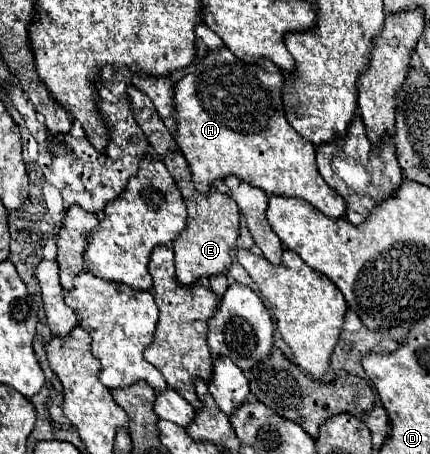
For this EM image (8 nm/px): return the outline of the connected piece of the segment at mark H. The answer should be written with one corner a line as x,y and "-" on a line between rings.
225,46
217,52
209,52
197,66
181,78
175,86
175,118
177,118
177,144
183,156
189,162
193,172
193,184
197,192
209,194
217,180
225,180
227,176
237,176
247,184
261,188
269,196
287,196
301,198
315,206
329,218
345,216
345,200
325,184
315,164
315,146
301,138
285,118
283,110
283,72
269,60
259,62
257,66
245,64
235,58

